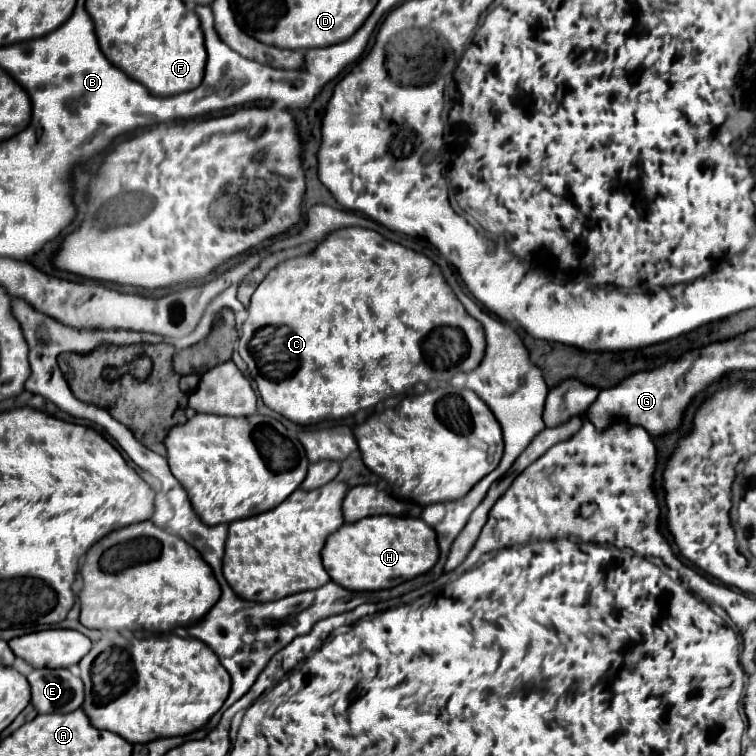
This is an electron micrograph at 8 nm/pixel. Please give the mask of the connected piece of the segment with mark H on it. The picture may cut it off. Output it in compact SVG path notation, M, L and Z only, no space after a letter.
M366 517L342 525L322 549L322 561L332 581L350 591L392 589L404 581L428 573L438 561L436 531L414 517Z

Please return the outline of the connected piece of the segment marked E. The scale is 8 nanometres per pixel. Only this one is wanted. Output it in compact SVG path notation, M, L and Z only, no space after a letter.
M32 669L28 683L38 713L72 713L84 701L84 685L68 669Z

